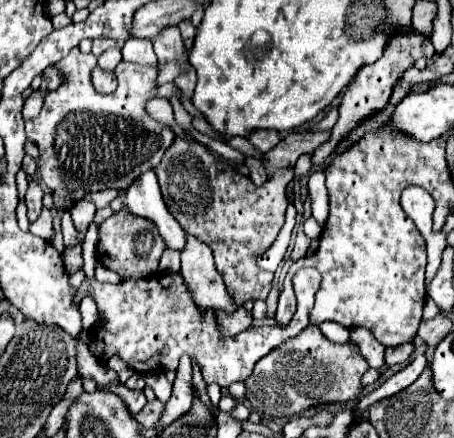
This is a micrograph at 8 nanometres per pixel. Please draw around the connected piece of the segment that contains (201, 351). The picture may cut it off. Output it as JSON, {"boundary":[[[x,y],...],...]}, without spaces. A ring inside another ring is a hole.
{"boundary":[[[304,268],[298,270],[294,276],[294,292],[297,299],[297,310],[294,318],[290,320],[290,324],[286,326],[248,326],[244,332],[236,334],[236,336],[220,336],[220,326],[218,326],[218,318],[214,314],[212,308],[202,310],[194,298],[190,288],[184,282],[182,272],[172,272],[172,274],[164,274],[160,278],[160,274],[142,278],[142,280],[122,280],[120,284],[102,284],[102,282],[90,282],[84,280],[84,284],[80,286],[80,298],[84,298],[86,294],[92,294],[96,298],[96,304],[100,308],[100,322],[96,326],[96,334],[92,338],[90,350],[94,356],[106,360],[112,354],[120,354],[120,358],[134,368],[140,374],[148,374],[154,370],[172,370],[176,372],[180,356],[188,354],[198,366],[200,372],[204,374],[206,382],[218,382],[222,388],[226,388],[230,382],[236,380],[246,380],[252,374],[254,364],[266,356],[266,352],[270,352],[272,348],[276,348],[278,344],[282,344],[284,340],[296,336],[298,332],[302,332],[308,326],[308,312],[312,310],[314,304],[314,294],[320,288],[320,274],[314,268]]]}

